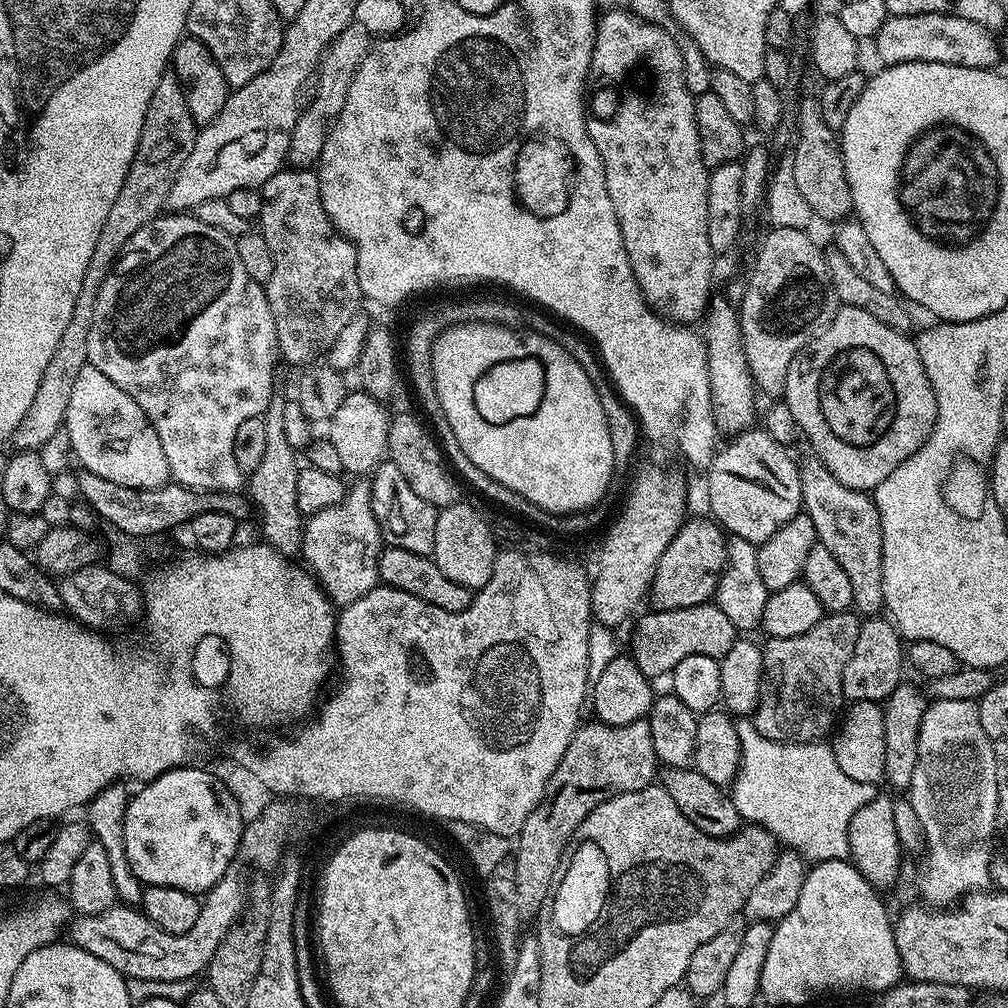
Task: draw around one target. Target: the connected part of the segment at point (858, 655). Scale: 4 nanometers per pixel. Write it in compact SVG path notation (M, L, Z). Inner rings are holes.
M880 614L861 619L858 642L854 642L854 654L850 654L850 662L846 662L846 670L842 674L845 701L887 700L888 695L902 683L900 671L903 668L906 668L906 648L895 623Z

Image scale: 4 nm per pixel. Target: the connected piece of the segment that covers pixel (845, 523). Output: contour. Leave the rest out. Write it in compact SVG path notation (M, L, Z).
M815 454L798 464L802 482L803 511L814 522L817 541L834 554L850 581L852 608L860 614L876 614L884 608L882 594L882 526L875 499L867 492L844 486Z

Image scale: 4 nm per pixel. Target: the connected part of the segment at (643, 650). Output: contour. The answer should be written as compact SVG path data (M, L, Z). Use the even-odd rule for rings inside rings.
M714 602L698 606L679 607L678 610L648 610L636 624L630 640L629 653L644 676L654 680L656 676L669 675L678 662L690 654L705 654L720 659L730 650L738 638L733 623Z

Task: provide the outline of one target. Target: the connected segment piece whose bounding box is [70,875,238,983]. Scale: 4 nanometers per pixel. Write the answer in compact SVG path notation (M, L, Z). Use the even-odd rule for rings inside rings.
M231 875L223 876L217 884L203 897L198 922L194 922L191 930L186 930L186 934L170 934L162 930L153 922L150 917L144 915L143 911L132 906L113 906L105 910L102 914L93 916L77 915L70 924L71 943L77 944L82 950L94 954L94 958L102 958L114 970L118 970L121 976L128 980L153 980L154 982L174 983L176 980L191 981L192 976L196 976L207 969L208 964L214 958L214 950L226 938L226 934L231 930L233 924L238 919L238 904L232 901L232 879Z

